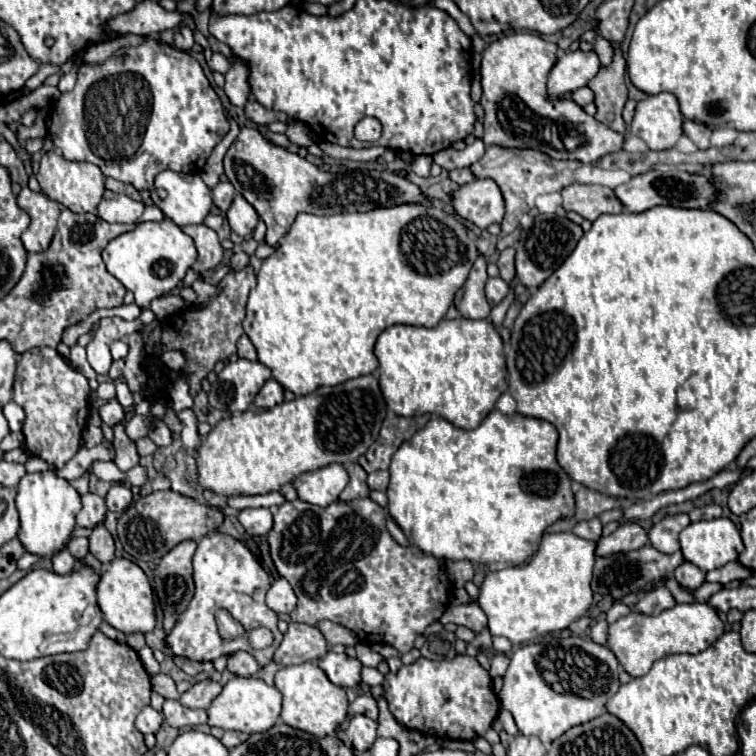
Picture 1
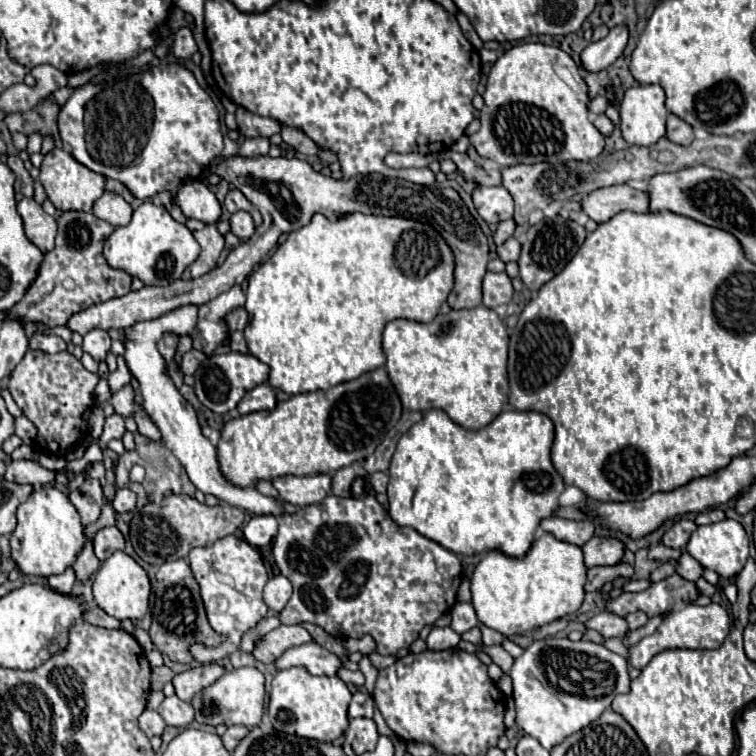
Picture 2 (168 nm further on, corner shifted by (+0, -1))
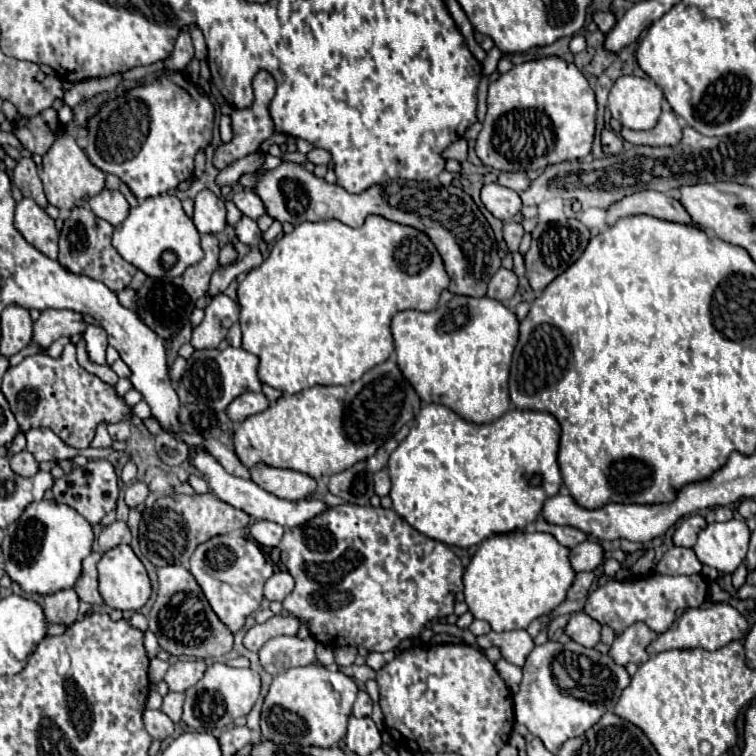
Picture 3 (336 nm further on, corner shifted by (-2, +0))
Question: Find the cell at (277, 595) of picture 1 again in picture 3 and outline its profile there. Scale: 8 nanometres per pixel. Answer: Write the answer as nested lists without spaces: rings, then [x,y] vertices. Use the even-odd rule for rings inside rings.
[[[276,572],[264,586],[264,598],[284,600],[294,590],[294,578],[288,572]]]

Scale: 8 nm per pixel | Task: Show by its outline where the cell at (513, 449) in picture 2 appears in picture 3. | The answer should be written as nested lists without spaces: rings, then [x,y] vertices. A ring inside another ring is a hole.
[[[428,404],[414,418],[408,436],[390,454],[392,508],[424,536],[458,548],[478,546],[492,534],[520,532],[534,524],[544,502],[556,496],[562,486],[562,474],[556,462],[558,440],[560,426],[548,412],[508,410],[496,422],[474,424],[462,420],[448,406]]]

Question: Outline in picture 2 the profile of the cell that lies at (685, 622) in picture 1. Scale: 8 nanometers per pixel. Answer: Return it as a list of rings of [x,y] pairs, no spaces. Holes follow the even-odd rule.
[[[690,603],[678,611],[672,611],[656,629],[656,633],[644,637],[638,645],[634,645],[630,649],[630,663],[636,669],[642,669],[656,653],[666,649],[718,649],[728,633],[730,633],[730,617],[724,607],[720,607],[718,603],[710,603],[706,607]]]

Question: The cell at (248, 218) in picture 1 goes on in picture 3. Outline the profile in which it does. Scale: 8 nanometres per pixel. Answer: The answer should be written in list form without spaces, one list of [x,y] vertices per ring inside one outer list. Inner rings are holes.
[[[242,216],[238,220],[238,224],[236,224],[236,236],[240,238],[240,242],[244,242],[246,246],[252,248],[252,246],[256,246],[260,242],[262,232],[260,232],[260,228],[256,226],[256,222],[252,218]]]

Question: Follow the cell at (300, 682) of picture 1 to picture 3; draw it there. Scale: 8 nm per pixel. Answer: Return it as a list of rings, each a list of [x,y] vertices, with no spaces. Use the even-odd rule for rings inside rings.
[[[320,664],[290,668],[274,676],[268,696],[264,698],[260,718],[262,736],[278,744],[294,742],[300,746],[334,746],[346,734],[356,694],[358,688],[354,680],[340,670],[328,670]]]

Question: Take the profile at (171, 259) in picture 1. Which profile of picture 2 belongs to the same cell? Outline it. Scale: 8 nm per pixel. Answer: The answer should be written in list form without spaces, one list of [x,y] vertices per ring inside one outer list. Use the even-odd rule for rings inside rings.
[[[144,201],[132,215],[132,221],[124,227],[116,227],[104,243],[104,257],[114,269],[124,269],[132,277],[138,277],[144,285],[172,283],[182,277],[182,271],[200,255],[200,247],[192,231],[174,221],[164,205]]]

